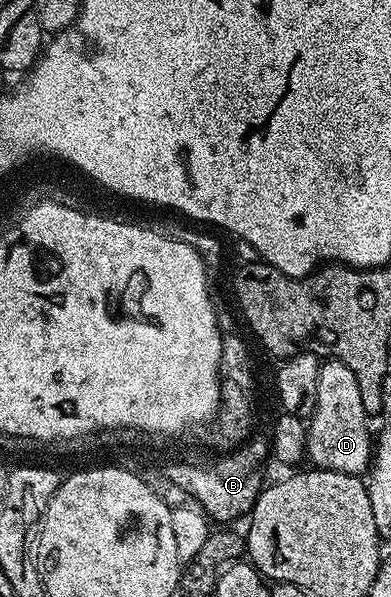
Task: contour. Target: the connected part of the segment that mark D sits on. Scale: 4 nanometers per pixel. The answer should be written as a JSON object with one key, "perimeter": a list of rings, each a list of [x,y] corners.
{"perimeter":[[[324,359],[319,365],[315,412],[307,424],[306,459],[311,459],[315,468],[362,477],[373,461],[373,432],[367,429],[367,423],[369,417],[361,402],[361,386],[357,386],[353,370],[340,360]]]}

